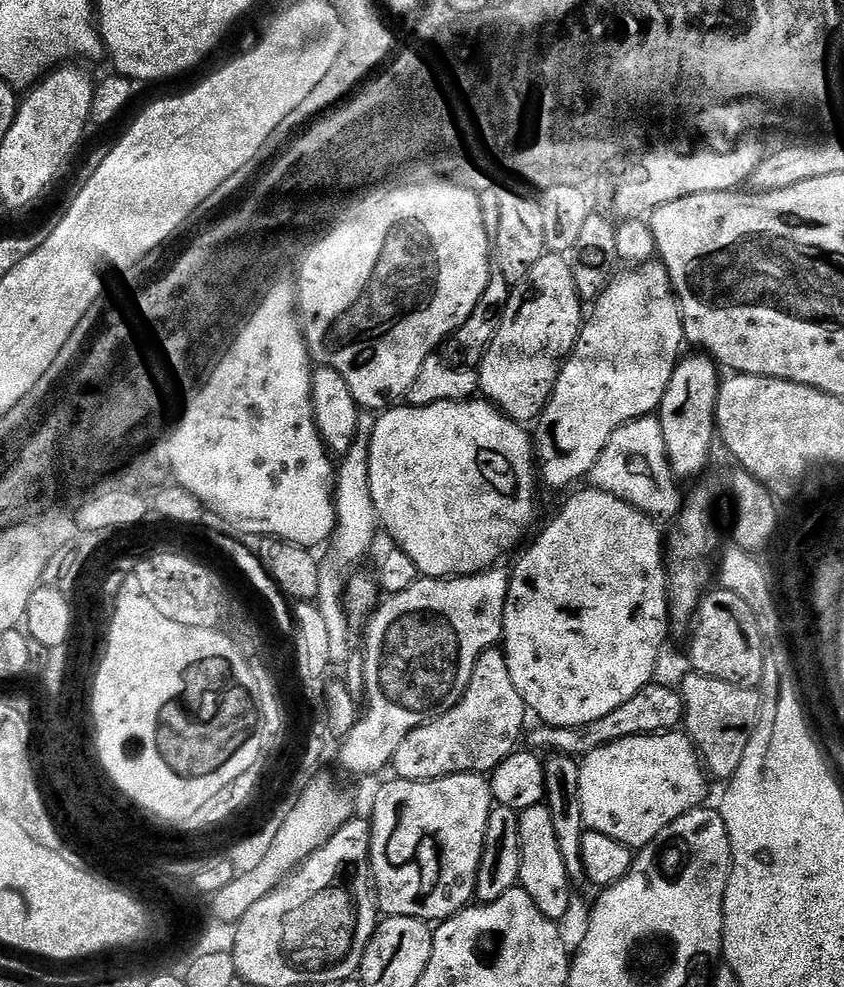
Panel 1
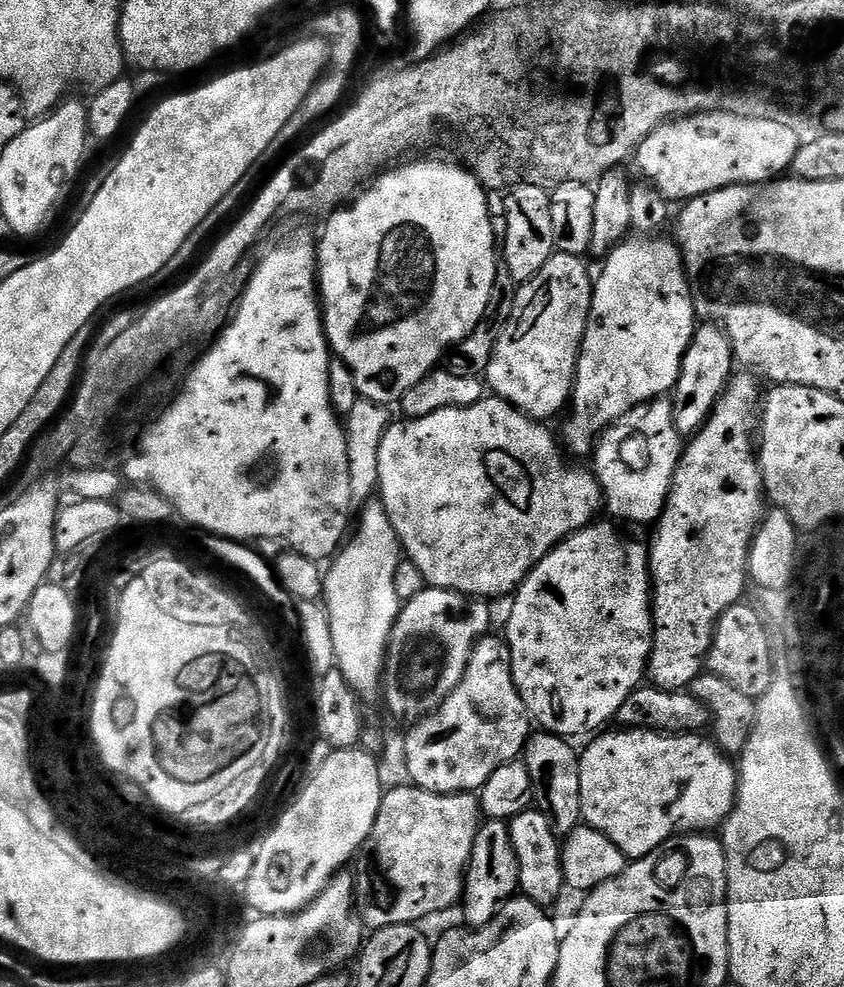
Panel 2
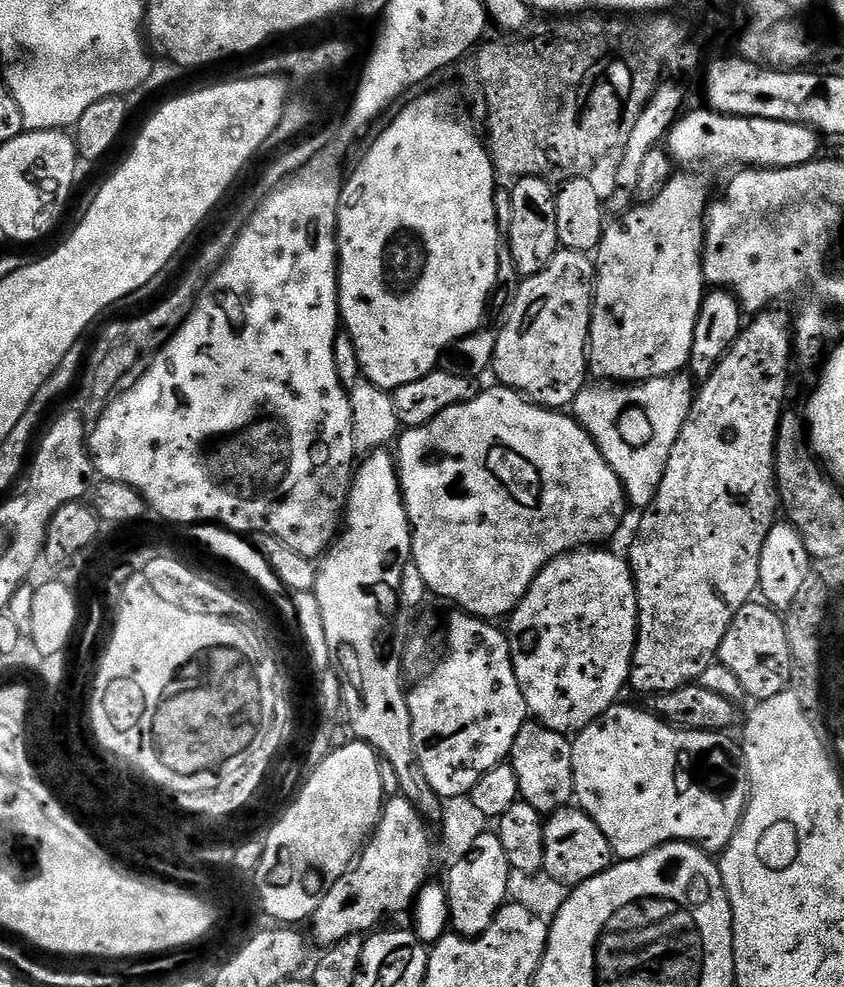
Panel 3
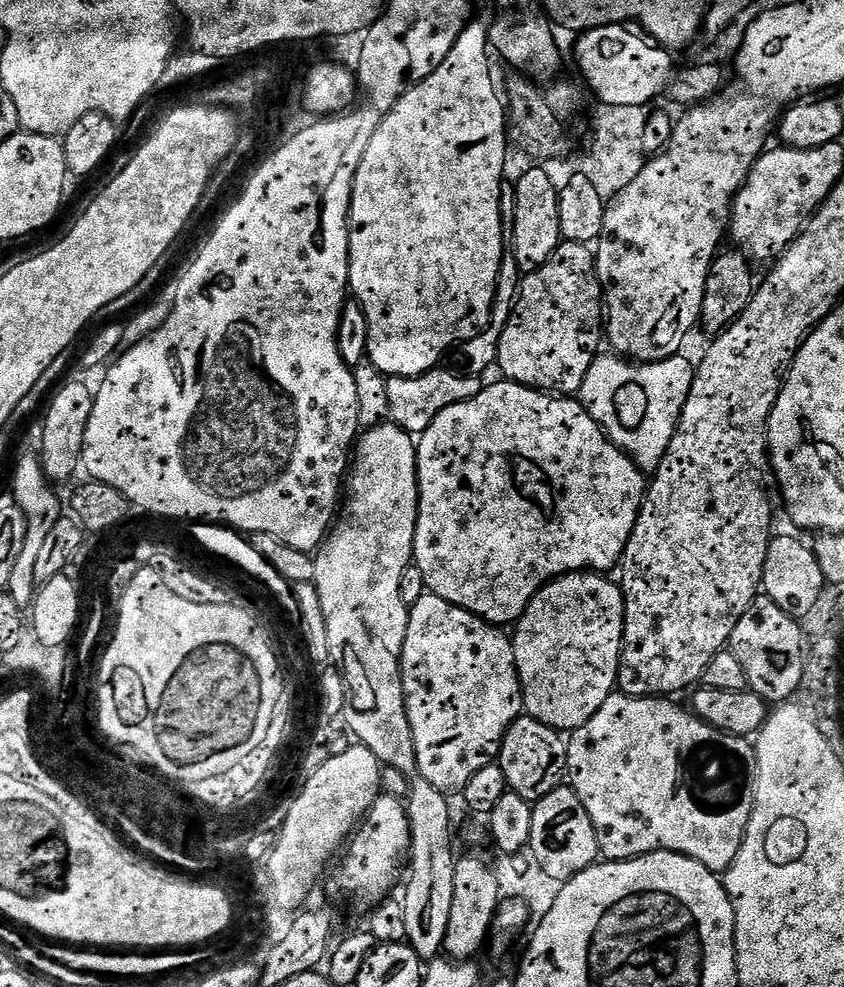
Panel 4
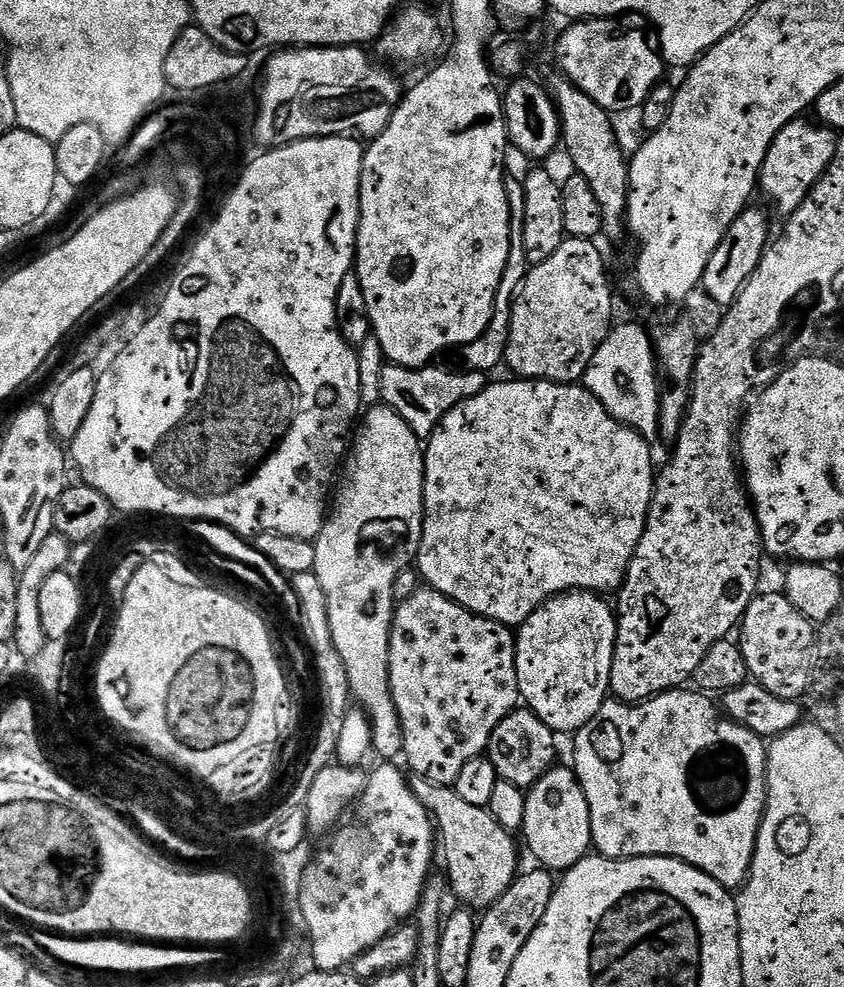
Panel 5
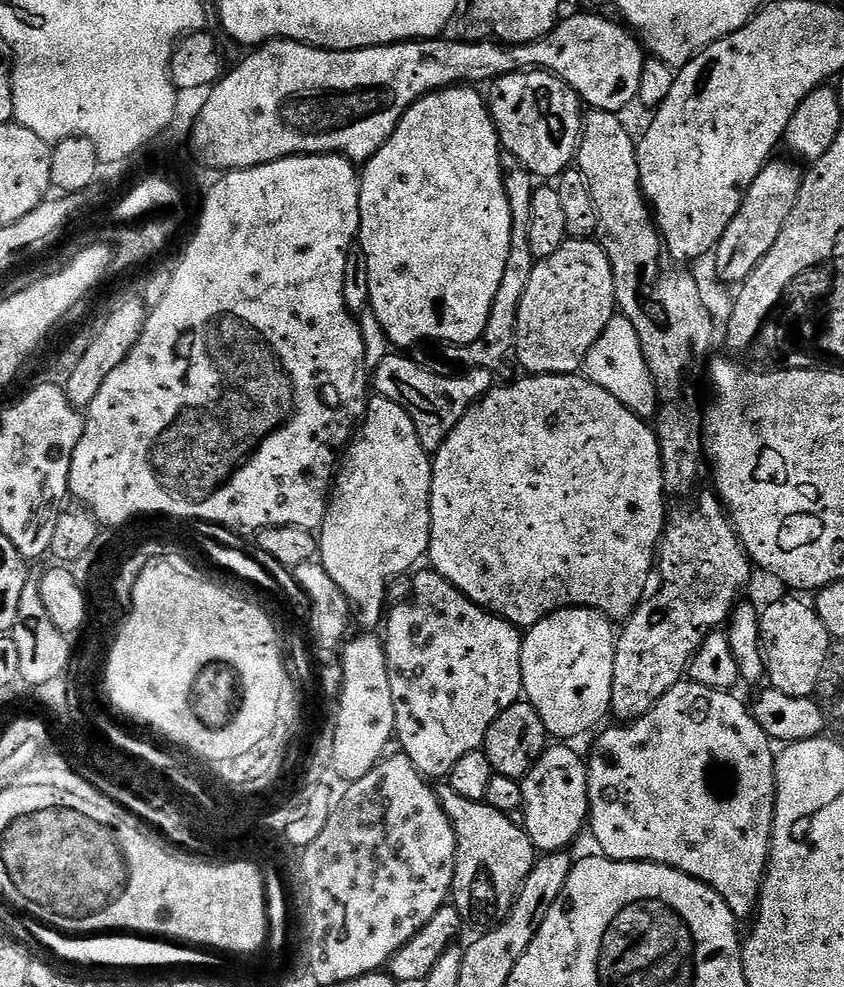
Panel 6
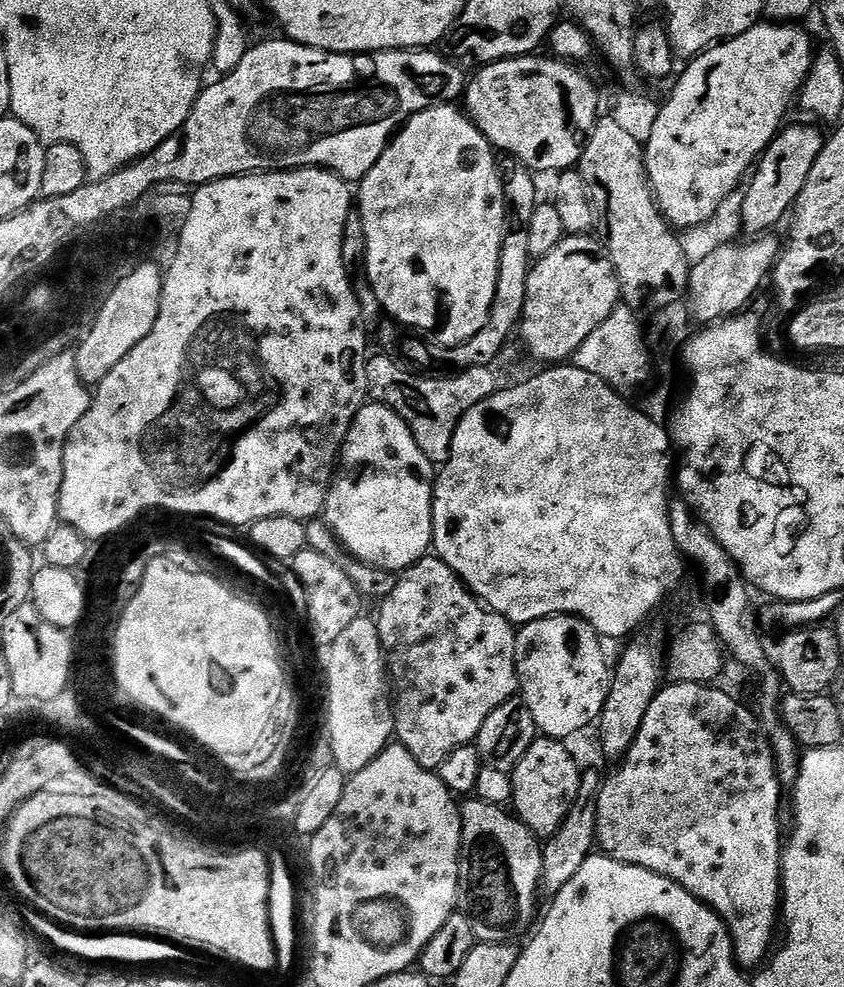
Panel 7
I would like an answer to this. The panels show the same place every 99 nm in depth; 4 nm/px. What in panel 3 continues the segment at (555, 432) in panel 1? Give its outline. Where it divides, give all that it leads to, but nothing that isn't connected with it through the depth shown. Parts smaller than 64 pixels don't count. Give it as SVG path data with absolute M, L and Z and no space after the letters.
M673 175L656 197L645 199L628 209L627 212L617 215L616 220L607 225L600 239L600 247L594 253L594 267L596 269L596 283L594 285L594 303L592 306L592 321L588 335L588 366L591 375L600 382L639 382L653 380L663 376L674 376L683 373L688 368L690 350L694 342L694 326L698 322L700 307L706 295L704 282L704 226L706 213L710 203L710 195L704 189L704 184L696 176Z

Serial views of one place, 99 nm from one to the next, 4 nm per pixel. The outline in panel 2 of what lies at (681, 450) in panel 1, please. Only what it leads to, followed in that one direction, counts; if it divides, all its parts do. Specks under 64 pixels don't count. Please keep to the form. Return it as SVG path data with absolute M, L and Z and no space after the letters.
M711 322L701 323L692 335L690 346L682 358L680 377L670 393L674 426L681 437L691 438L699 432L700 427L711 416L716 403L720 401L720 395L728 387L728 381L733 375L734 357L730 338L720 325Z

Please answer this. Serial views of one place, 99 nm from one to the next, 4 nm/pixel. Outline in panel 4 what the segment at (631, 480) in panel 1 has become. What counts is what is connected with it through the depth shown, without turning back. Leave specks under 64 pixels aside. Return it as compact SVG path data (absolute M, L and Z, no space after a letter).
M615 354L604 355L597 355L590 366L580 387L578 399L594 418L594 422L598 422L600 429L640 467L641 472L655 473L660 459L664 457L674 438L680 415L684 413L690 386L696 377L696 369L691 363L688 365L684 354L677 354L668 360L660 360L657 364L641 364Z

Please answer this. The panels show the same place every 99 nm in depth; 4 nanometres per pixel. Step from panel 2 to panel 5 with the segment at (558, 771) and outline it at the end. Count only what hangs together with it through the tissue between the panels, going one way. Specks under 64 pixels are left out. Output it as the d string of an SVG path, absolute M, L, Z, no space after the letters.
M517 707L494 730L494 734L488 743L487 757L490 762L494 762L494 770L500 779L506 782L514 782L514 786L525 790L533 788L557 763L556 760L556 740L557 733L552 731L542 718L538 718L534 713L529 712L527 707Z

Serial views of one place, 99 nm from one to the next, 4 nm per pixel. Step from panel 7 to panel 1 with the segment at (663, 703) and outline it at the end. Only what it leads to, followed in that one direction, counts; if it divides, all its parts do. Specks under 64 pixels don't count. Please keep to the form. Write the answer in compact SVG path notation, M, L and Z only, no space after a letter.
M680 730L622 738L583 757L579 766L578 794L585 829L606 834L633 850L646 847L682 814L705 803L706 769L692 741Z

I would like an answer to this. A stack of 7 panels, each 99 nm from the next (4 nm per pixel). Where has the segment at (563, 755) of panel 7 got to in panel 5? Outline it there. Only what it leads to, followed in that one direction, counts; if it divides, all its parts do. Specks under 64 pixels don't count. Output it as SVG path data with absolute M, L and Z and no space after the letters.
M554 766L526 792L526 818L522 840L528 843L535 863L553 873L563 874L589 855L592 843L590 806L571 767Z

